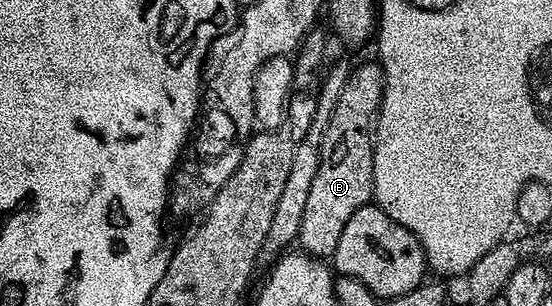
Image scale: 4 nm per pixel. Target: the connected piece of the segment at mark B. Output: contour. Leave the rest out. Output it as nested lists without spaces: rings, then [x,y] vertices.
[[[375,61],[357,70],[355,67],[349,73],[342,96],[338,96],[338,104],[334,104],[334,116],[330,116],[330,124],[326,124],[326,132],[322,136],[318,170],[301,218],[298,246],[303,253],[321,260],[331,259],[332,253],[338,248],[338,236],[342,236],[342,228],[346,228],[346,220],[350,220],[358,208],[373,201],[372,140],[374,119],[380,113],[383,95],[384,70]]]

